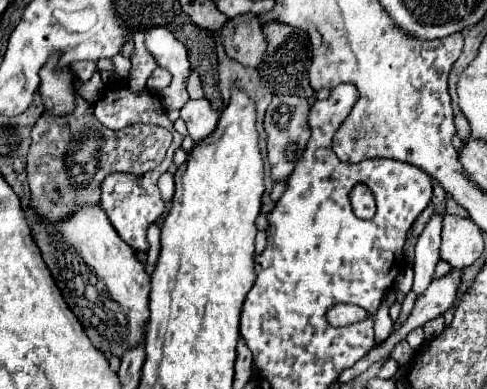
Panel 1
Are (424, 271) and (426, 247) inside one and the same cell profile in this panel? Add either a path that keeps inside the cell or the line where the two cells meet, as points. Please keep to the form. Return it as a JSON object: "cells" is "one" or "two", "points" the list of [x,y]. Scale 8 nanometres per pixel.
{"cells":"one","points":[[427,260]]}

